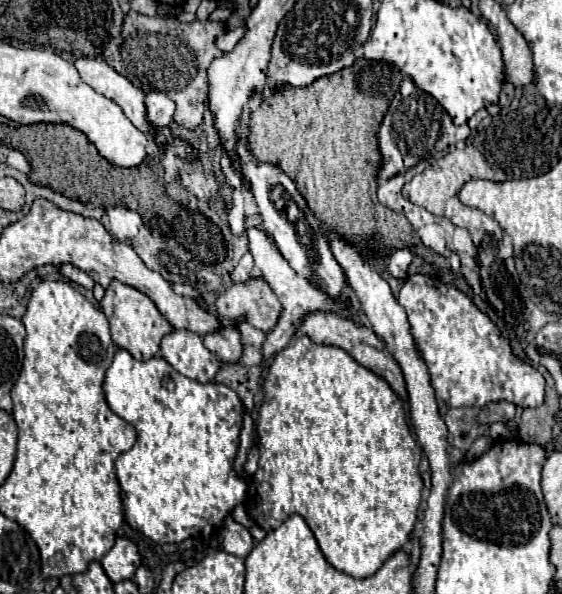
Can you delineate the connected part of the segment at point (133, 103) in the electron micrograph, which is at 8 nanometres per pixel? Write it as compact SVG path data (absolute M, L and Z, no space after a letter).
M80 57L74 61L74 67L78 69L84 83L88 83L94 91L106 95L108 99L116 101L124 115L138 127L142 133L150 135L152 127L146 119L146 105L144 105L144 93L134 87L126 77L116 73L108 63L100 59L88 59Z

